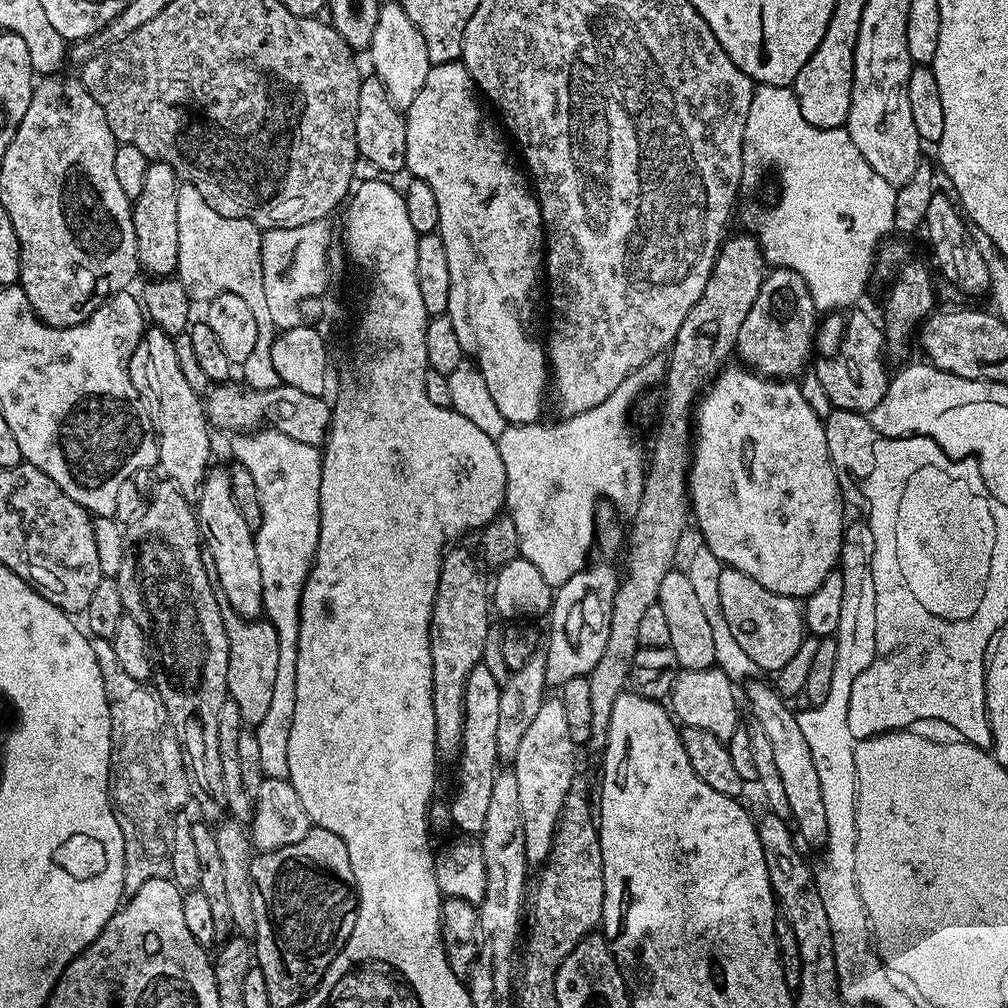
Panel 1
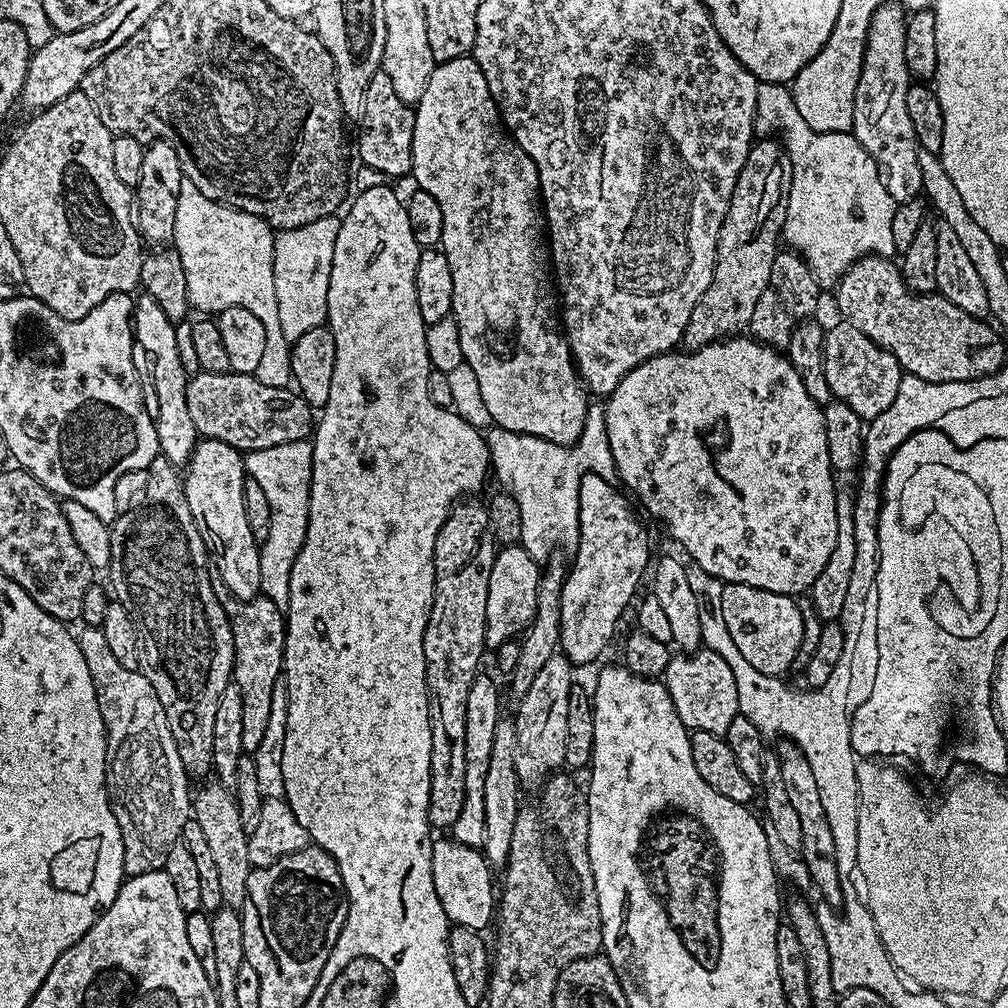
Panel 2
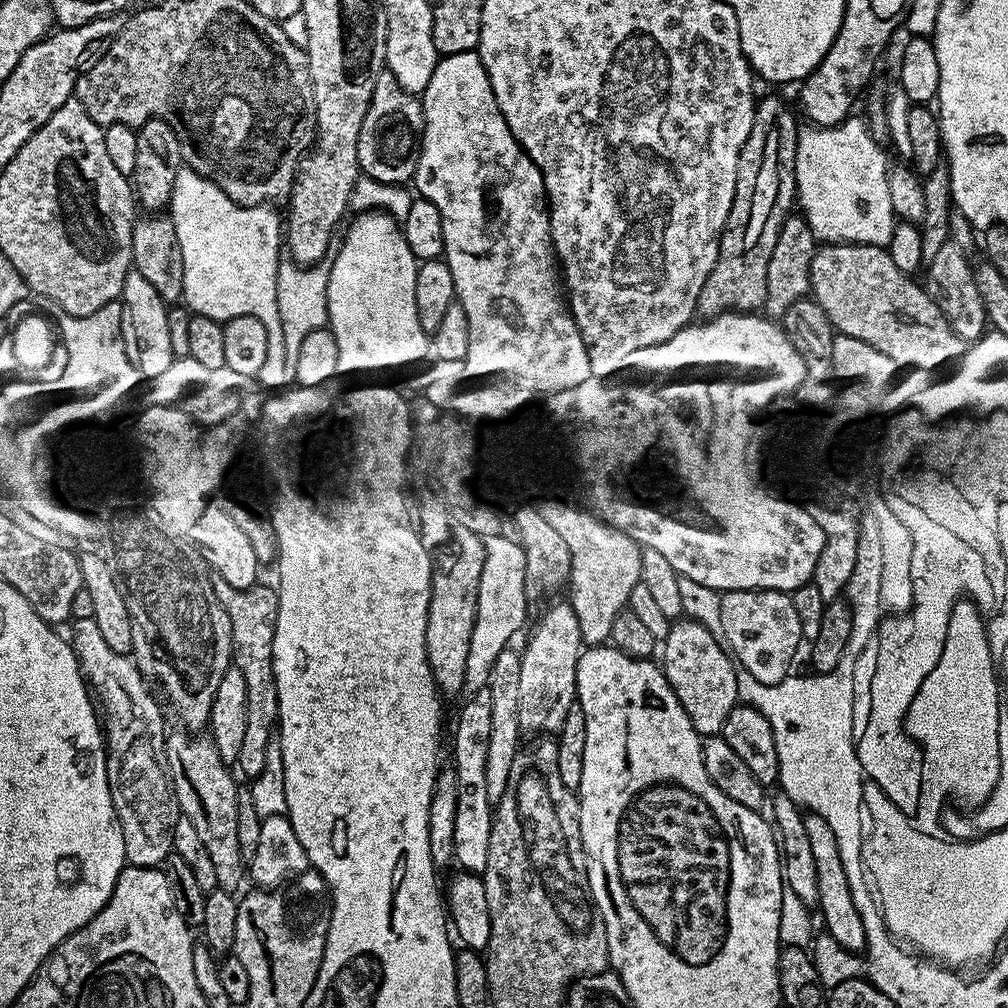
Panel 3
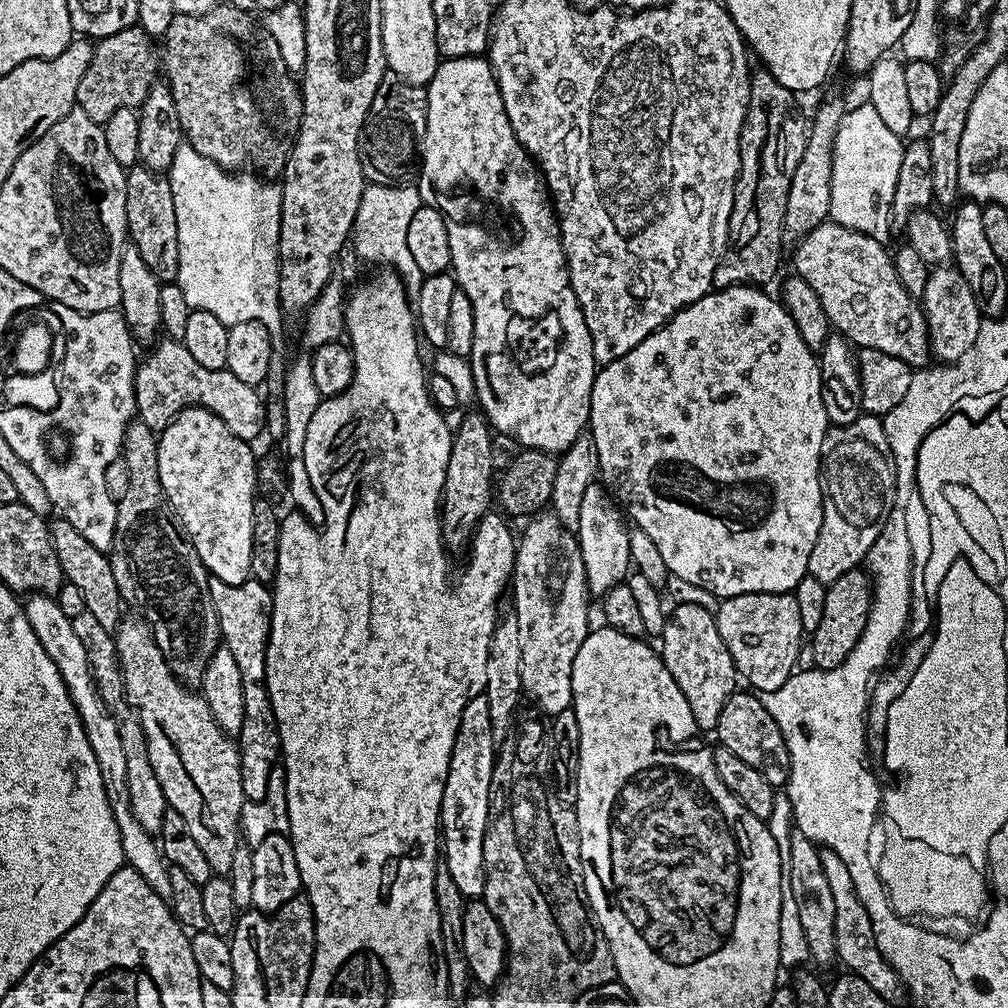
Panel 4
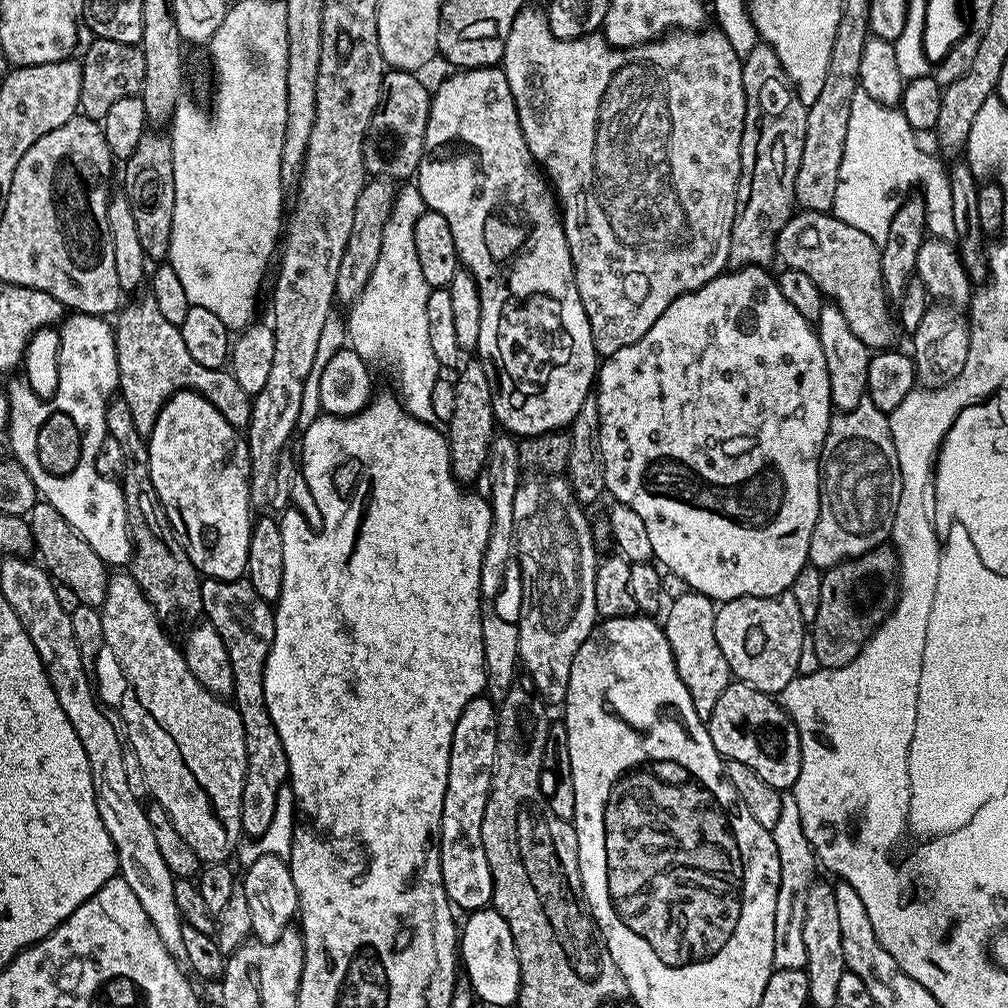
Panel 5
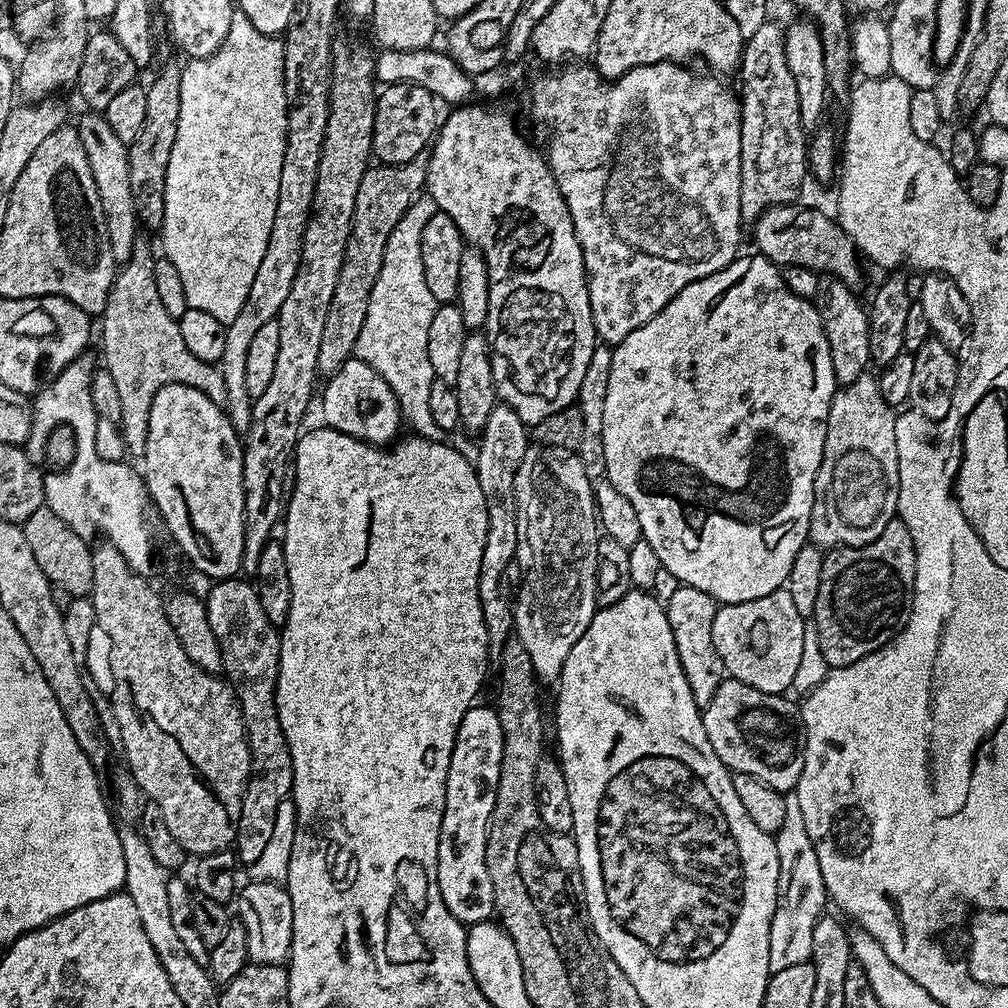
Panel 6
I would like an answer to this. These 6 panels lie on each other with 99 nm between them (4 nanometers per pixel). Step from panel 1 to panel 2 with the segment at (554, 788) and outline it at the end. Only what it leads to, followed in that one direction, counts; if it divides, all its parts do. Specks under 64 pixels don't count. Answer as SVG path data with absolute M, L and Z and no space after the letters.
M557 654L538 670L530 690L519 697L520 709L514 713L518 750L514 754L514 766L521 785L543 785L549 776L565 767L566 758L566 713L570 703L570 690L574 687L572 680L574 665L567 656Z

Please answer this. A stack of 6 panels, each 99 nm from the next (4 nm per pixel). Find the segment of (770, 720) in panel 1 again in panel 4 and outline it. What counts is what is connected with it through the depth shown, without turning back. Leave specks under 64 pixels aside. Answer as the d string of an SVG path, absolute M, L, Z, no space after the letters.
M824 850L821 851L822 870L826 870L826 883L830 886L830 895L834 897L834 942L836 943L836 960L844 963L849 973L858 978L862 978L862 982L866 982L866 986L870 986L870 990L874 990L883 1000L895 1002L902 993L902 985L896 971L886 962L884 953L878 950L876 939L874 938L874 926L870 922L870 914L866 914L866 906L862 906L862 898L858 898L858 890L854 886L854 878L850 878L850 870L846 870L846 862L842 862L842 858L838 858L838 854Z

